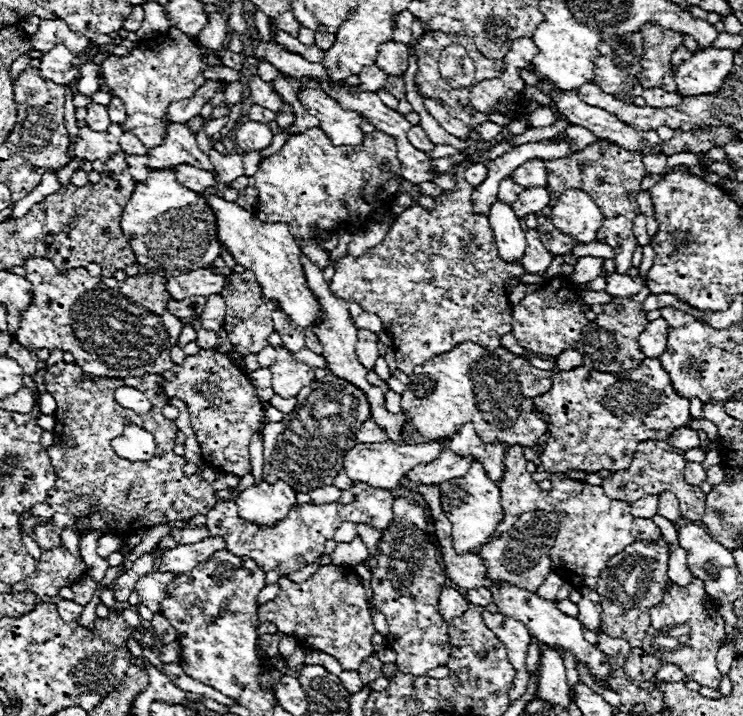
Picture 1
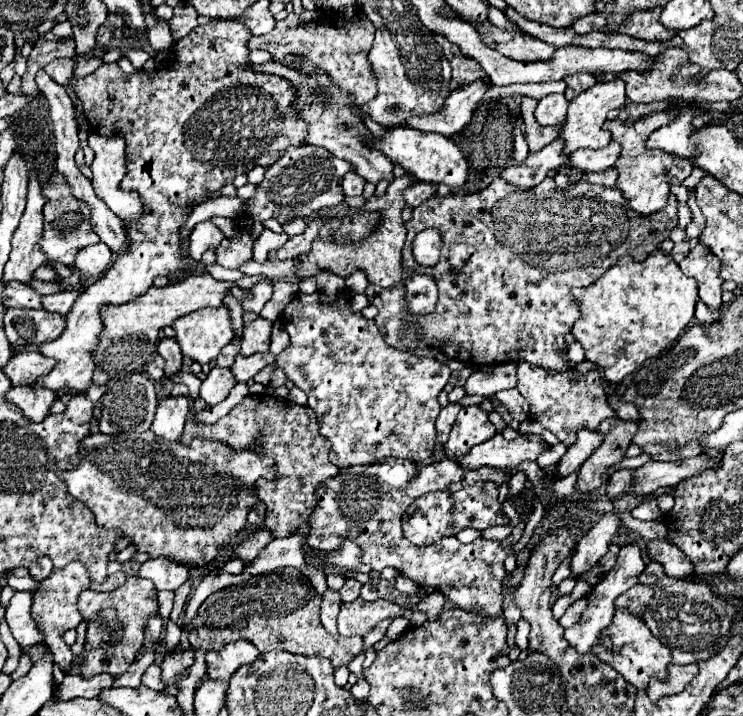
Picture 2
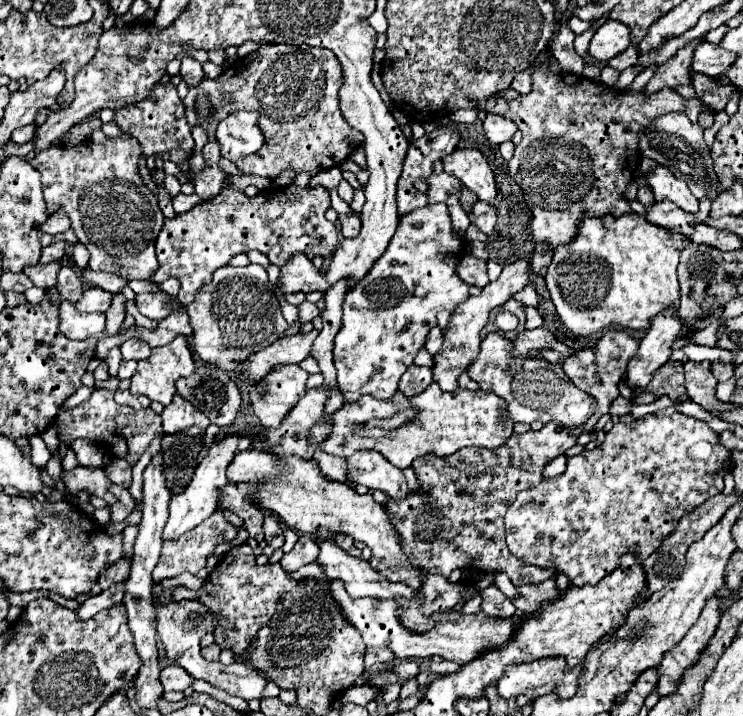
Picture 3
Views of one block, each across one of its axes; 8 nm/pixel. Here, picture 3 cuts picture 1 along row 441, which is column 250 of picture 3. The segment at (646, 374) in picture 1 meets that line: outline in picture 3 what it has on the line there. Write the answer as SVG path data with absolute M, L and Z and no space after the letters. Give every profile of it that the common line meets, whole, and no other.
M248 544L234 546L228 554L220 558L216 568L204 580L202 588L198 590L200 602L206 603L210 610L218 616L218 626L214 630L214 642L222 650L232 650L238 658L244 660L244 648L252 644L258 630L268 624L272 612L276 612L276 604L284 592L294 592L300 588L300 580L292 580L288 572L280 564L256 564L256 556Z

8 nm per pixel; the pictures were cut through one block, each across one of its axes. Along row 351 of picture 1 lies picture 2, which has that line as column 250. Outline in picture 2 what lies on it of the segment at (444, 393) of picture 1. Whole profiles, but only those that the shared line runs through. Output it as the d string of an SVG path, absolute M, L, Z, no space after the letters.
M150 430L146 432L122 432L120 436L108 436L108 434L92 434L88 440L84 440L84 456L82 456L82 462L76 470L72 472L62 472L64 476L64 482L68 486L68 492L72 496L76 496L78 500L82 500L94 514L96 514L96 522L104 528L120 528L124 532L124 536L130 536L132 538L132 544L136 544L138 552L146 552L150 554L152 558L158 558L158 556L168 556L168 558L174 558L174 560L188 560L190 566L204 566L208 562L212 562L218 552L222 550L222 546L226 544L232 544L234 536L246 526L246 514L248 510L258 502L256 496L250 494L250 488L254 486L254 482L258 478L266 478L266 480L272 480L274 478L274 464L272 460L264 458L264 456L258 456L254 452L234 452L232 448L228 448L226 444L220 444L220 442L208 442L208 440L194 440L190 446L182 446L180 442L166 442L166 440L160 440L156 436L152 436Z

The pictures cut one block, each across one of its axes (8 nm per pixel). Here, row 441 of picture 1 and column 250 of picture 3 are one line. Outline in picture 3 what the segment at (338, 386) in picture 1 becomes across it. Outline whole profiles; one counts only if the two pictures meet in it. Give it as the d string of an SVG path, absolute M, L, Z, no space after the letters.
M228 264L214 272L212 282L202 288L192 304L186 306L194 330L194 350L202 362L232 372L236 360L246 360L284 336L288 322L282 318L280 302L272 288L266 270L258 264L242 268Z

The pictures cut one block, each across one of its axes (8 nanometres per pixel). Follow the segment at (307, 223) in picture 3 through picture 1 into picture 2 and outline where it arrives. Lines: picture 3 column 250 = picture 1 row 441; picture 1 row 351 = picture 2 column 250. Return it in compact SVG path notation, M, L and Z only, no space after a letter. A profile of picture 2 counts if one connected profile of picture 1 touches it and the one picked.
M304 146L304 148L288 148L288 152L266 170L266 178L258 184L256 196L246 200L248 214L252 220L268 220L276 218L280 224L302 216L310 218L320 208L336 206L344 200L342 192L342 176L352 170L352 166L336 156L330 156L326 148L320 146Z

